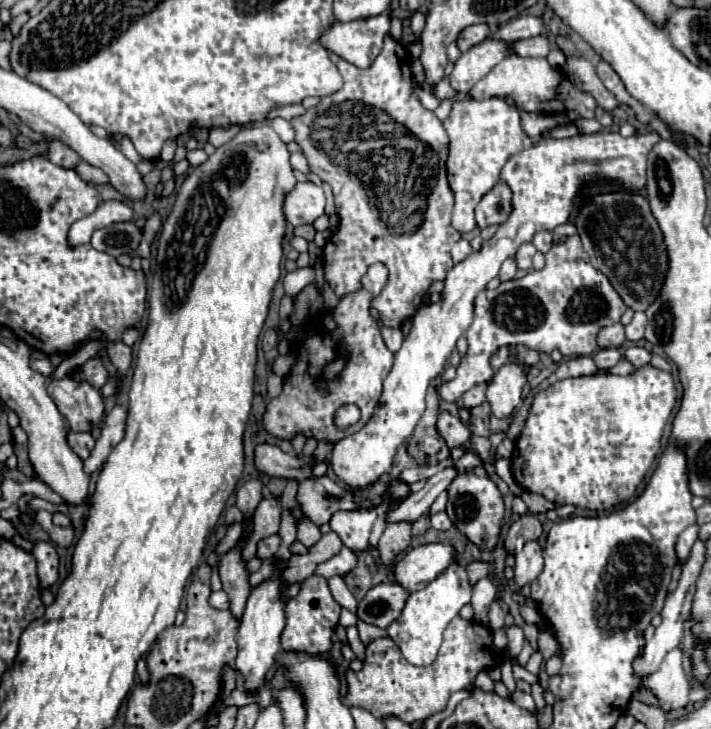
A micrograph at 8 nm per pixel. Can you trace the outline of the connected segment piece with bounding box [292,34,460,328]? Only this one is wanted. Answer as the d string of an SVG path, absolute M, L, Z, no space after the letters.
M386 34L380 54L366 70L342 58L336 66L344 78L344 86L336 94L322 98L320 104L306 110L306 114L292 118L296 144L302 148L310 170L332 186L336 214L340 218L338 228L324 246L324 278L340 298L360 290L360 280L370 264L386 264L390 278L380 296L372 300L372 308L380 312L384 326L400 328L402 322L414 316L422 306L430 284L444 280L446 272L454 266L450 248L460 240L460 232L450 224L454 194L446 180L448 136L434 112L426 110L416 98L410 54L390 34Z

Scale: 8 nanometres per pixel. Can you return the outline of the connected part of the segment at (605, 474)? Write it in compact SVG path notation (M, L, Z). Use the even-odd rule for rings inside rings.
M650 364L636 368L636 372L628 376L602 374L556 382L542 390L532 402L526 426L516 440L516 448L510 458L514 480L524 490L542 494L560 506L574 504L600 512L626 502L636 494L636 488L650 472L656 454L660 452L662 432L676 406L676 396L678 392L672 374Z

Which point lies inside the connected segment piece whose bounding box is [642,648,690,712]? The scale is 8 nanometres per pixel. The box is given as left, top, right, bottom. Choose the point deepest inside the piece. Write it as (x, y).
(669, 684)

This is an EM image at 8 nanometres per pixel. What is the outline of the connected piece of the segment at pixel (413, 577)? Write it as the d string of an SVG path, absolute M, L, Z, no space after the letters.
M424 544L418 548L412 548L400 562L394 564L392 570L392 582L400 584L406 592L416 592L420 588L424 588L426 584L430 584L442 570L446 570L450 564L454 564L454 548L446 546L446 544Z

